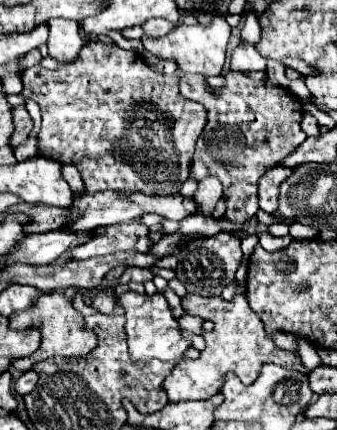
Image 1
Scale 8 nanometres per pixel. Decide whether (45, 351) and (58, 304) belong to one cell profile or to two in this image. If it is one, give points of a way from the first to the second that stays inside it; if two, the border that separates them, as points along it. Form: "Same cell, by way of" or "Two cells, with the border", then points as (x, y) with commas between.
Same cell, by way of (58, 328)

